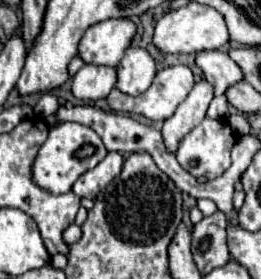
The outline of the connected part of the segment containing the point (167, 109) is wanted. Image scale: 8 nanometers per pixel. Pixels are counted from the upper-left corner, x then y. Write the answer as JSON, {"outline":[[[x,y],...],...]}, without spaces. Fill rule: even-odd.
{"outline":[[[168,66],[168,68],[162,68],[160,72],[156,72],[154,76],[154,82],[150,84],[150,88],[140,94],[140,96],[128,96],[124,92],[120,92],[118,88],[114,88],[106,102],[108,106],[114,110],[114,112],[120,112],[120,114],[138,114],[138,116],[144,116],[152,122],[162,122],[166,118],[170,118],[174,114],[174,110],[178,108],[178,104],[188,96],[188,92],[192,90],[194,86],[194,76],[192,76],[192,70],[188,66]]]}

